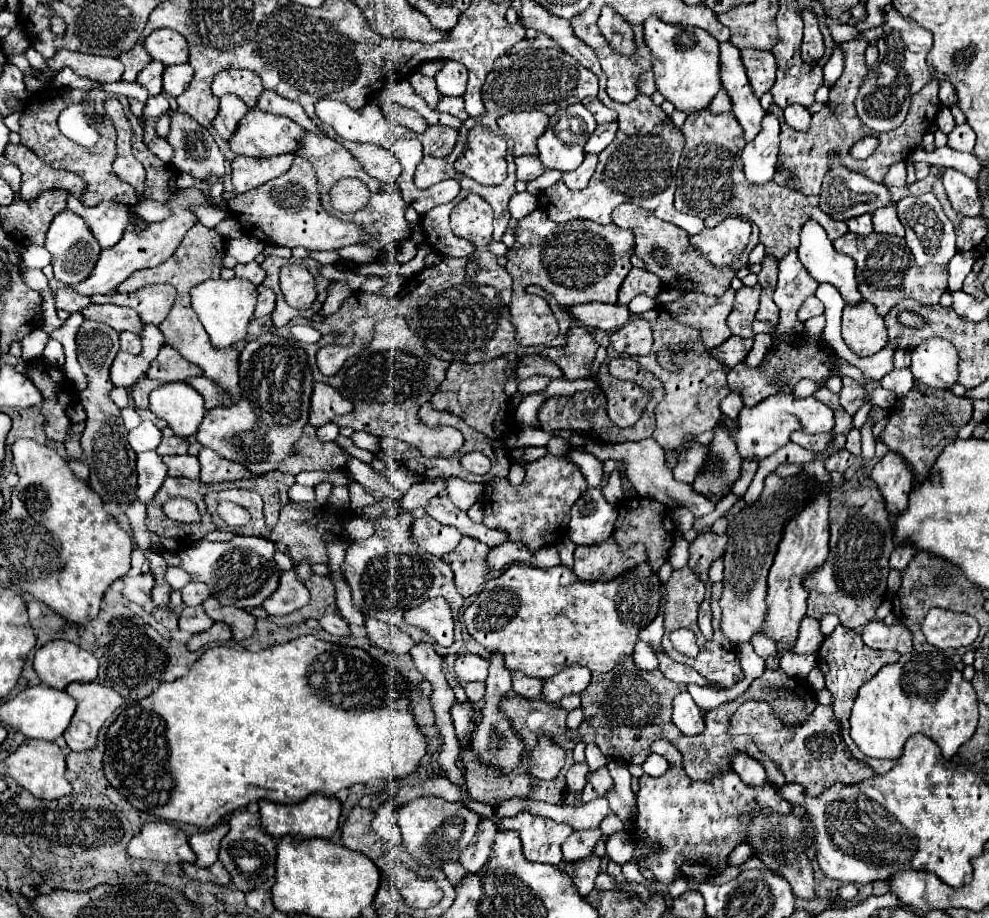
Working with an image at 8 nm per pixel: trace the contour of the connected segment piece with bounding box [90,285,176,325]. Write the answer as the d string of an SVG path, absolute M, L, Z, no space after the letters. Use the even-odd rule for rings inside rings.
M148 285L136 293L114 293L114 295L92 295L92 303L114 303L114 305L126 305L132 307L142 323L158 325L168 315L176 291L172 285Z

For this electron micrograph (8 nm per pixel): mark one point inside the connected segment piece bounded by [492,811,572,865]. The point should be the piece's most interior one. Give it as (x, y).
(541, 837)

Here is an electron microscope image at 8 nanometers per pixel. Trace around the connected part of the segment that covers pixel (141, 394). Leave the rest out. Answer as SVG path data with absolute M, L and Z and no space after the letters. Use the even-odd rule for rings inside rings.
M140 377L134 385L132 385L132 401L136 403L138 409L148 409L148 393L152 389L160 387L162 383L156 381L156 379L150 379L148 377Z

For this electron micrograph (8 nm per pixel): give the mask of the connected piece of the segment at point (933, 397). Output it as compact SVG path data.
M920 381L914 383L912 391L896 401L894 409L890 411L888 425L880 433L880 441L888 445L890 451L902 453L910 465L914 467L916 475L926 475L940 455L940 451L958 439L958 429L972 419L972 401L956 397L950 389L934 389Z

